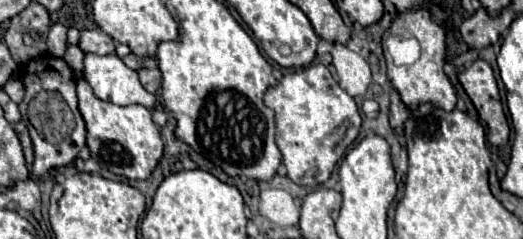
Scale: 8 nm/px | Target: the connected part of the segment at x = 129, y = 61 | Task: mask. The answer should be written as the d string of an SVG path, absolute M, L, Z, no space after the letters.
M135 54L125 56L123 62L125 62L129 68L133 68L133 70L139 70L139 68L155 68L155 66L157 66L157 62L155 62L153 58L139 58L139 56L135 56Z

